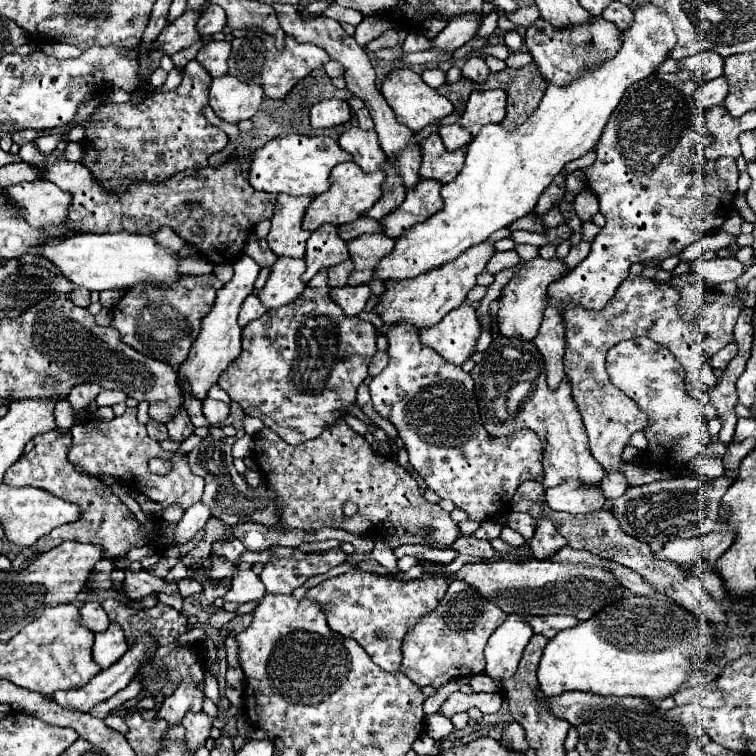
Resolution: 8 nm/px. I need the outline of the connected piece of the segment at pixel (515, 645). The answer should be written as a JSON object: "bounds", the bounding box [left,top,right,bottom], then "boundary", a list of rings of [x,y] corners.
{"bounds":[486,614,534,678],"boundary":[[[508,614],[506,622],[490,636],[486,644],[486,674],[492,678],[512,676],[532,634],[534,632],[524,616]]]}

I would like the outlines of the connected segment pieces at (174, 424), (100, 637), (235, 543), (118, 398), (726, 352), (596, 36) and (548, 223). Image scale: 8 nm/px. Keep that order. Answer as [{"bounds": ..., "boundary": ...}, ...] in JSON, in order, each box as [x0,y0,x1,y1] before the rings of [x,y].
[{"bounds":[166,408,194,440],"boundary":[[[178,408],[178,412],[172,416],[170,422],[166,422],[166,428],[168,428],[168,434],[170,434],[170,440],[186,440],[194,426],[190,422],[190,416],[186,412],[186,408]]]},{"bounds":[92,624,128,668],"boundary":[[[110,624],[106,632],[94,636],[92,656],[100,668],[108,668],[114,662],[118,662],[126,654],[126,650],[128,650],[128,642],[118,624]]]},{"bounds":[212,540,246,564],"boundary":[[[232,540],[232,542],[214,542],[212,544],[212,552],[216,556],[220,556],[222,560],[226,562],[232,562],[232,564],[238,564],[240,562],[240,556],[246,552],[244,544],[240,540]]]},{"bounds":[94,390,126,406],"boundary":[[[100,390],[98,400],[94,400],[98,406],[114,406],[118,402],[126,402],[126,394],[122,394],[120,390]]]},{"bounds":[710,342,738,368],"boundary":[[[730,342],[726,348],[722,348],[720,352],[716,352],[712,358],[710,358],[710,364],[714,366],[714,368],[726,368],[728,366],[728,362],[734,358],[734,354],[736,354],[736,350],[738,350],[738,346],[734,346],[734,342]]]},{"bounds":[524,16,620,86],"boundary":[[[594,16],[592,22],[574,24],[566,28],[550,26],[550,22],[546,22],[544,18],[538,18],[530,28],[526,28],[526,34],[524,34],[526,48],[532,54],[534,62],[538,64],[540,72],[544,74],[548,82],[558,84],[558,86],[566,86],[578,74],[582,66],[602,62],[610,58],[612,54],[616,54],[620,46],[618,38],[620,38],[618,26],[614,26],[612,22],[606,22],[600,16]]]},{"bounds":[542,208,564,228],"boundary":[[[552,208],[546,216],[542,216],[542,222],[544,222],[546,228],[556,228],[556,226],[564,224],[564,218],[562,218],[562,214],[560,214],[558,208]]]}]

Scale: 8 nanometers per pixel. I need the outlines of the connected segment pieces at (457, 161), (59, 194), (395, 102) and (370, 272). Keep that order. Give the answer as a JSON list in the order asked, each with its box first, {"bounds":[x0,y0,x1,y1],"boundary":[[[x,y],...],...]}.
[{"bounds":[420,134,466,184],"boundary":[[[430,134],[430,138],[426,138],[426,142],[422,142],[420,176],[436,178],[442,184],[452,182],[464,166],[464,154],[466,154],[466,146],[450,152],[444,148],[438,134]]]},{"bounds":[8,180,72,228],"boundary":[[[46,180],[10,186],[8,198],[14,198],[14,202],[24,208],[24,218],[38,228],[66,222],[68,208],[72,202],[70,192],[64,192],[62,188]]]},{"bounds":[380,68,454,132],"boundary":[[[400,68],[400,70],[390,72],[386,76],[380,92],[386,98],[386,102],[392,106],[392,110],[396,114],[396,120],[400,124],[408,126],[412,132],[424,130],[430,124],[438,124],[442,118],[446,118],[446,116],[450,116],[454,112],[454,106],[452,106],[452,102],[448,98],[440,96],[434,88],[430,88],[420,78],[420,74],[416,74],[414,70],[408,70],[408,68]]]},{"bounds":[348,234,394,286],"boundary":[[[362,234],[348,242],[350,256],[354,260],[354,272],[348,278],[350,286],[368,284],[374,278],[378,262],[394,250],[394,238],[386,234]]]}]

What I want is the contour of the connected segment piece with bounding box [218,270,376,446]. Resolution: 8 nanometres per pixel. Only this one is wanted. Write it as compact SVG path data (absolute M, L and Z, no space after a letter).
M320 270L302 292L300 300L278 310L268 310L262 318L252 320L242 332L242 352L218 378L220 388L238 402L246 416L258 416L288 444L302 444L332 426L344 408L356 402L356 388L368 376L368 364L376 354L376 328L358 316L346 316L330 300L328 270Z

